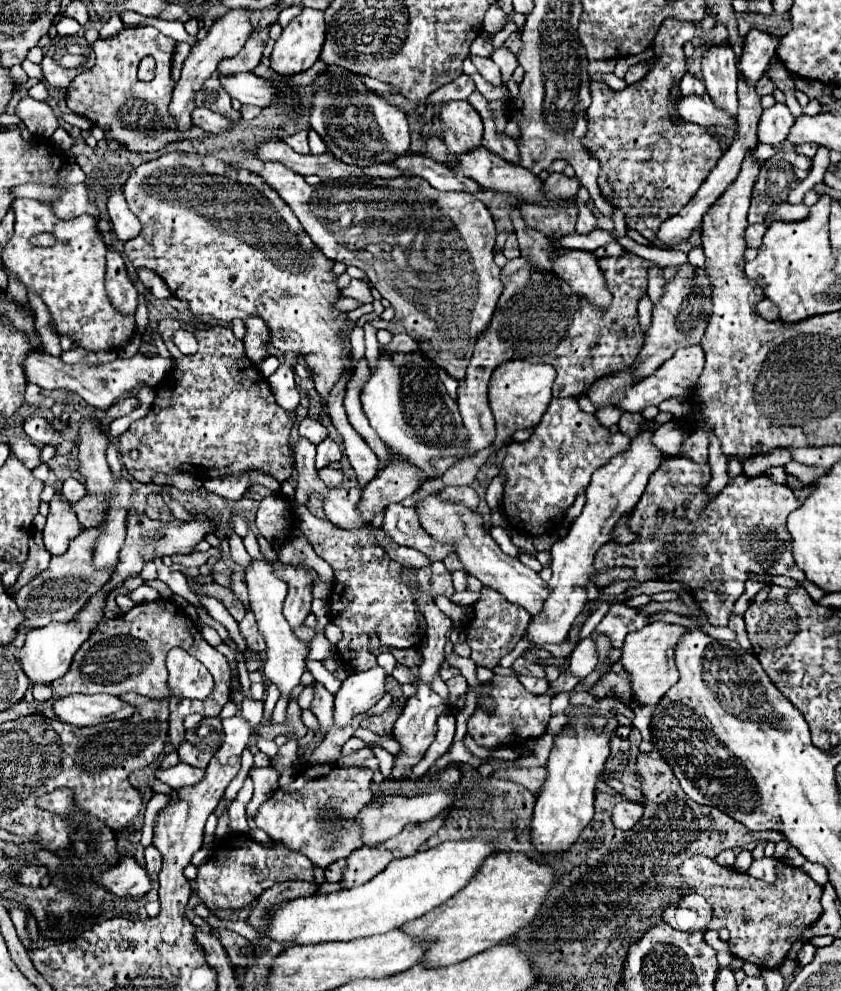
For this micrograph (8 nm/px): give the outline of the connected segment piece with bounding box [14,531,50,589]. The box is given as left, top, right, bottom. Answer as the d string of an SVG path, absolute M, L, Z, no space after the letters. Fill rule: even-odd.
M36 531L32 535L32 541L30 541L30 551L28 551L28 559L24 563L24 571L20 573L14 589L18 589L20 585L24 585L24 581L28 577L34 577L36 573L40 573L42 569L48 567L48 561L50 561L50 553L44 549L44 543L42 543L42 533Z

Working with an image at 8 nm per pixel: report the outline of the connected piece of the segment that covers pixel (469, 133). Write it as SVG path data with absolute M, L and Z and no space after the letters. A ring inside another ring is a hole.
M446 101L440 107L438 117L444 129L444 141L452 153L480 145L484 125L480 125L480 115L468 105L468 101Z

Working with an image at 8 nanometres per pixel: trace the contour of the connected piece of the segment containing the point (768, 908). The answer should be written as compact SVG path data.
M704 855L688 857L680 867L678 875L698 895L704 895L714 909L710 929L726 927L730 931L732 955L752 961L762 969L776 969L786 959L792 943L812 927L822 915L822 885L818 885L800 867L788 865L778 859L776 881L764 883L746 873L738 873L734 867L720 867L716 859Z

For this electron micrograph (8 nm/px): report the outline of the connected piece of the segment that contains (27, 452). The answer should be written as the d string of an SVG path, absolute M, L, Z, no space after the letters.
M12 435L8 439L8 445L10 445L10 451L14 453L14 457L20 459L28 469L34 469L40 465L40 449L26 437Z

